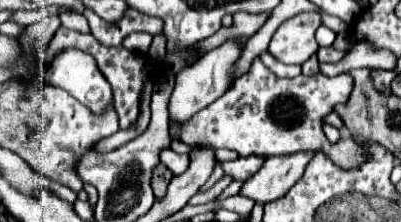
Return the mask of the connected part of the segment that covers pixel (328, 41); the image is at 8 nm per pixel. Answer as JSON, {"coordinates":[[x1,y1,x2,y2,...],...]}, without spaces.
{"coordinates":[[320,26,320,28,318,28,318,32,315,33,315,38,320,47,331,46,336,38,336,34,330,30,330,28]]}

